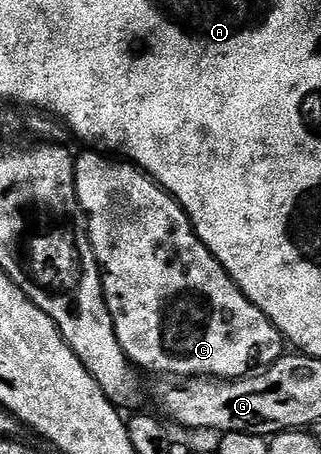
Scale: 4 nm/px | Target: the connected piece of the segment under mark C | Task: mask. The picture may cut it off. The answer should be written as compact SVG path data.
M95 149L84 151L87 151L84 155L74 156L75 200L79 202L80 212L85 220L87 239L91 242L91 248L99 266L99 274L103 276L103 296L107 302L109 317L113 317L113 329L117 333L117 341L121 341L121 349L125 349L128 359L135 364L136 368L143 370L144 367L147 371L156 371L159 377L241 379L244 375L258 372L278 361L285 351L282 333L271 324L271 318L262 309L247 299L243 290L231 280L231 274L215 260L215 255L197 238L195 230L191 228L190 217L183 212L183 206L165 188L160 187L146 171L139 170L130 162L116 161Z

